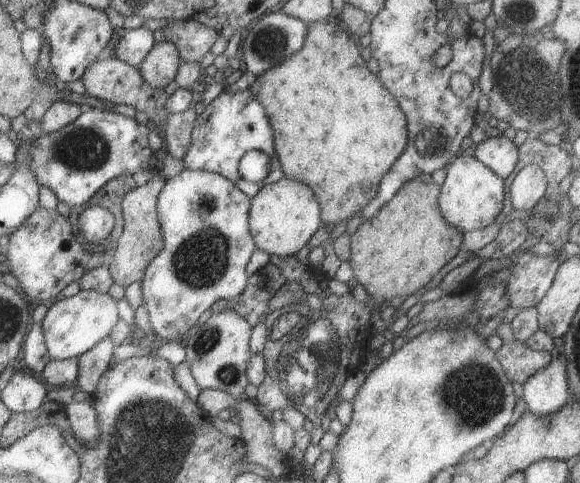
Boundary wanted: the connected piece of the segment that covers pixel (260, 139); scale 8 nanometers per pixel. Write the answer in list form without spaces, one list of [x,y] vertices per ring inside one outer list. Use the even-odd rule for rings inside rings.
[[[248,86],[235,94],[225,92],[216,98],[205,112],[198,116],[194,127],[194,144],[185,158],[186,167],[199,171],[214,171],[233,180],[251,199],[255,199],[268,185],[279,183],[287,176],[279,155],[275,128],[266,105]],[[252,151],[264,151],[272,157],[273,171],[270,178],[257,183],[241,175],[243,158]]]

